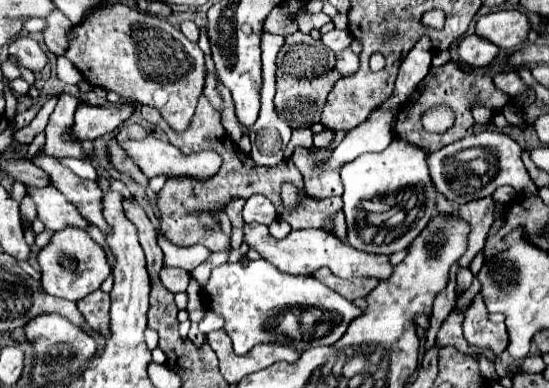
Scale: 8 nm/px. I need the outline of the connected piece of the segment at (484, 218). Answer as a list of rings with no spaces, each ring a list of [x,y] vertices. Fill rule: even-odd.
[[[492,197],[470,201],[470,203],[466,203],[466,205],[462,205],[458,209],[458,215],[464,221],[468,221],[470,227],[472,227],[470,237],[468,237],[468,251],[458,261],[460,267],[468,267],[470,261],[474,259],[474,255],[484,247],[488,229],[490,229],[492,221],[494,221],[494,213],[496,213],[496,205],[494,205]]]

